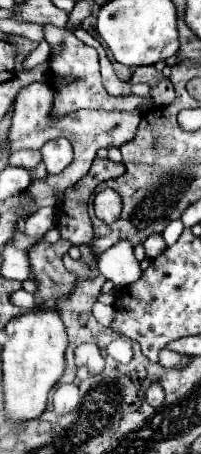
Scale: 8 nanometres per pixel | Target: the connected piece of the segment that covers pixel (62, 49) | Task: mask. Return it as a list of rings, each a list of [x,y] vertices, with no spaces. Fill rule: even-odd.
[[[53,24],[43,26],[43,34],[47,42],[57,50],[57,54],[51,60],[51,74],[53,76],[75,76],[77,82],[65,84],[65,82],[55,82],[55,112],[57,114],[67,114],[71,110],[79,108],[89,108],[89,110],[141,110],[141,108],[153,108],[153,98],[147,96],[109,96],[107,90],[101,84],[101,74],[99,74],[99,58],[97,50],[83,44],[79,38],[75,38],[73,32],[65,28],[57,28]]]

